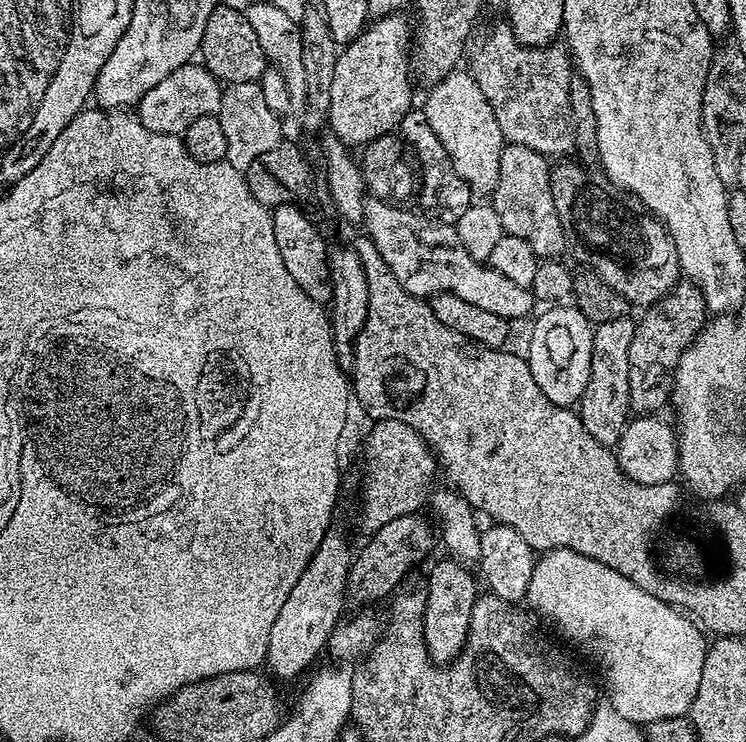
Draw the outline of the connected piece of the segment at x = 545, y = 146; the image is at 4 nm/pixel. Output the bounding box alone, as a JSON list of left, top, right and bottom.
[470,22,574,158]

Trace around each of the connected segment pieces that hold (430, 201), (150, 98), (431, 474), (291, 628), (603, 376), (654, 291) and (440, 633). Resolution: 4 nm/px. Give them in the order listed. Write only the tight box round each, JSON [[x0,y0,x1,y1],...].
[[398,110,474,225],[138,62,222,136],[360,419,438,534],[266,530,354,681],[578,316,636,449],[550,158,680,310],[424,558,478,666]]

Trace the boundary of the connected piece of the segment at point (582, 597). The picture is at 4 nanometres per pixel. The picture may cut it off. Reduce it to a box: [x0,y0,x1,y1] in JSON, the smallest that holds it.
[526,548,709,726]

